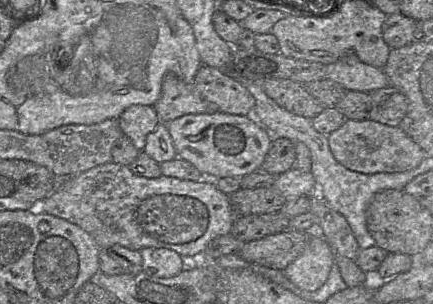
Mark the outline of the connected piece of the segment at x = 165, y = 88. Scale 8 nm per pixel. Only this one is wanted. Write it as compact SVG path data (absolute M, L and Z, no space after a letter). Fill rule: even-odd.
M167 73L162 80L161 94L153 105L159 123L169 122L189 114L212 114L218 111L216 105L210 103L194 93L191 84L182 82L174 73Z

